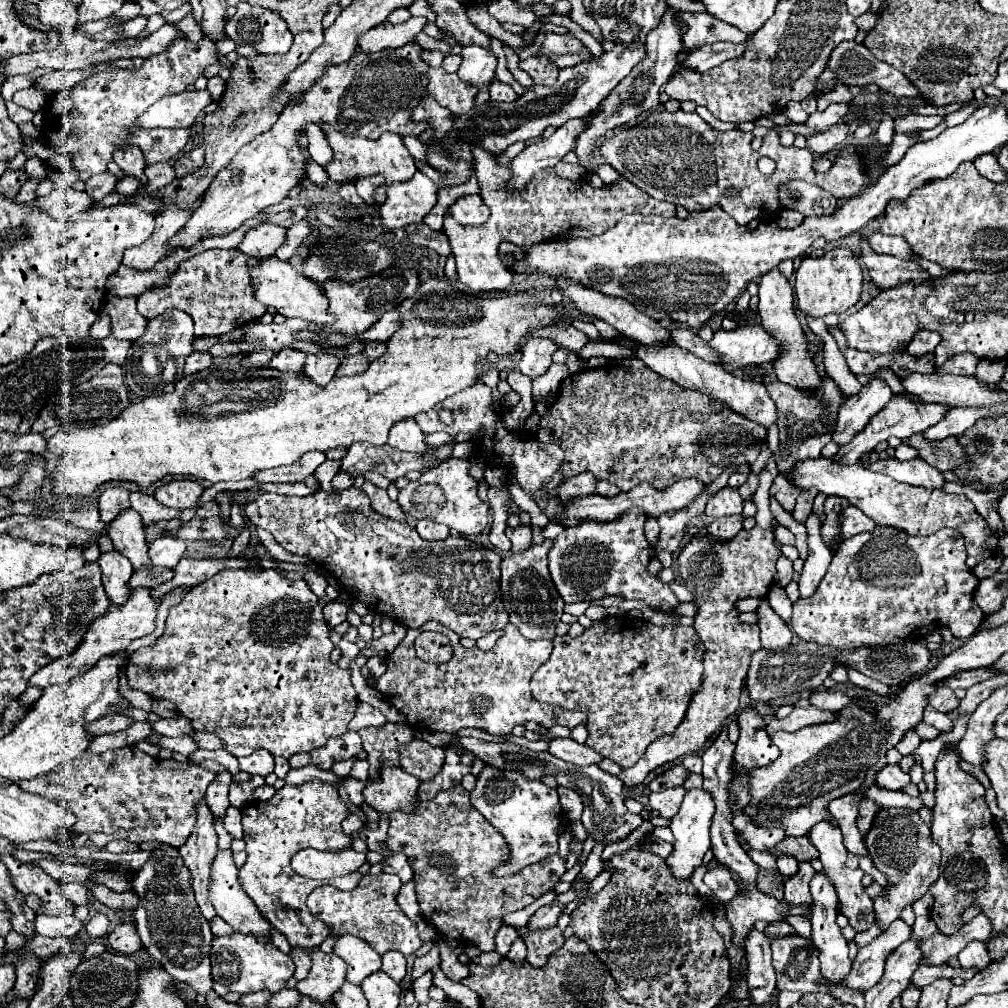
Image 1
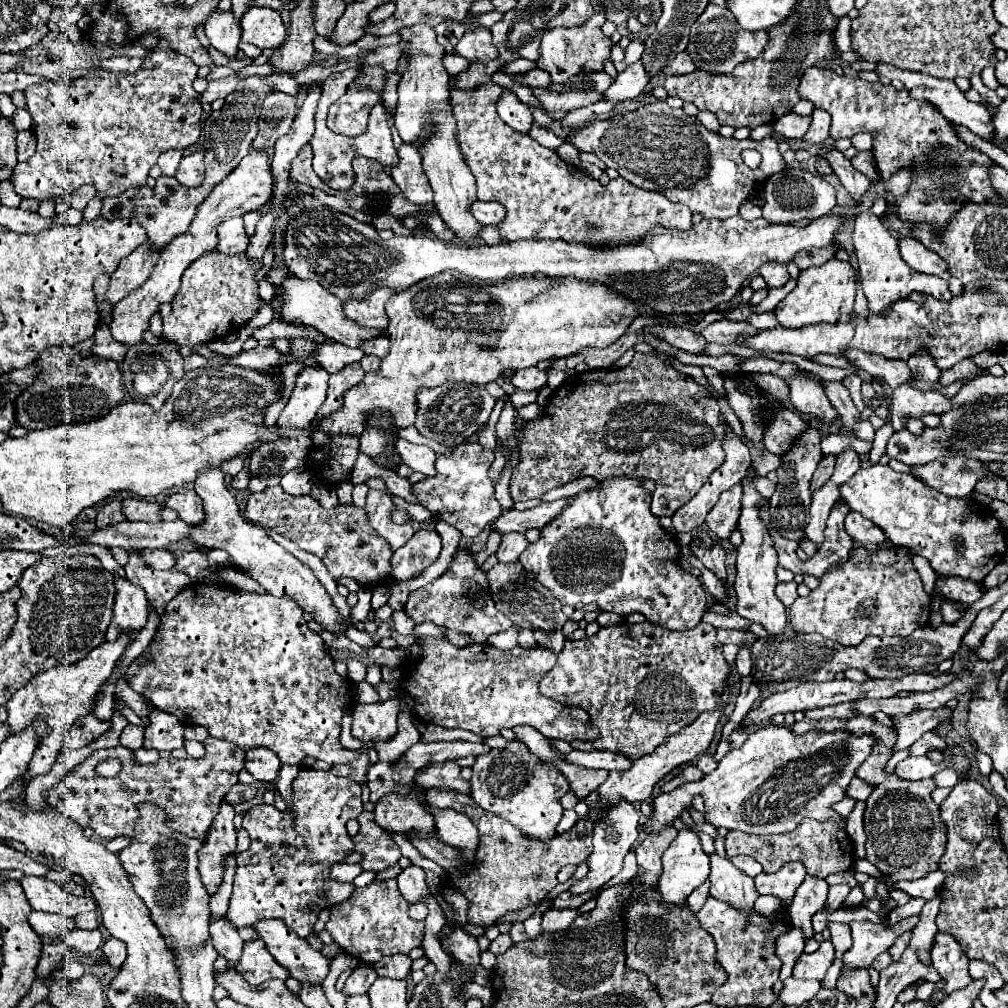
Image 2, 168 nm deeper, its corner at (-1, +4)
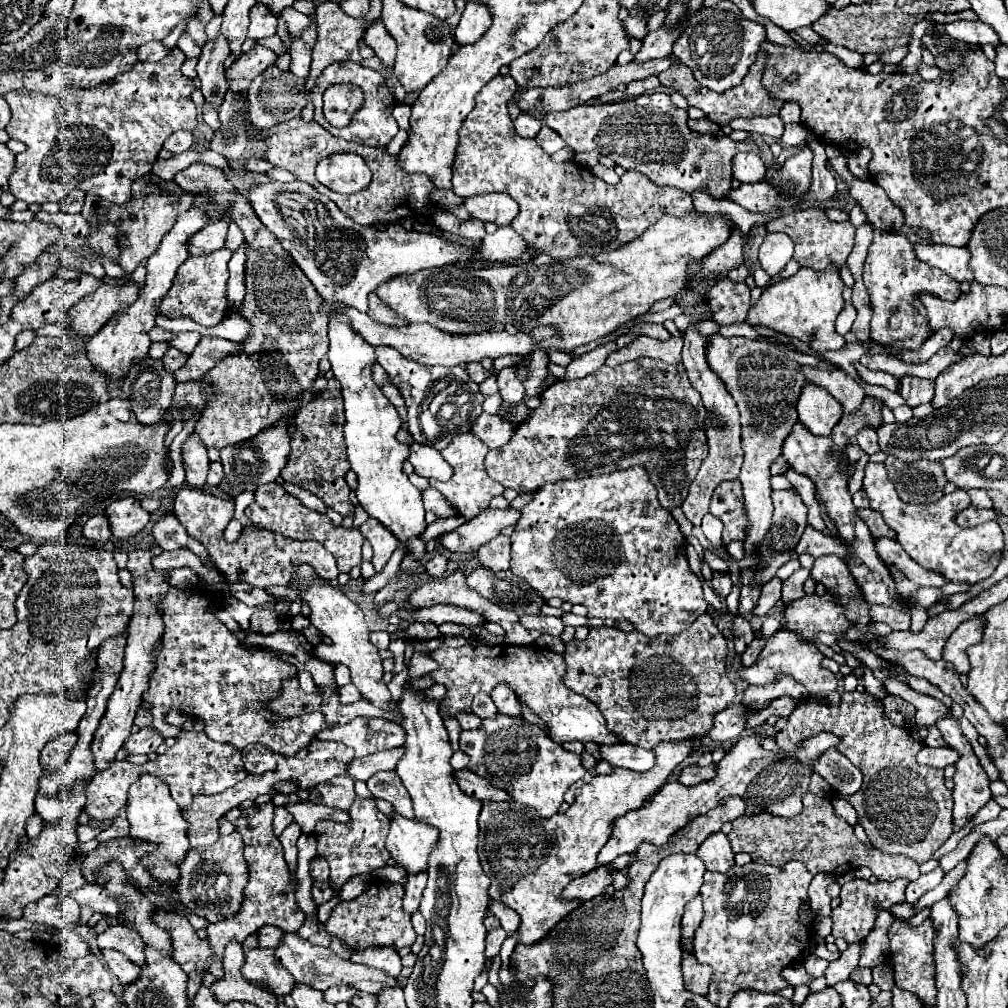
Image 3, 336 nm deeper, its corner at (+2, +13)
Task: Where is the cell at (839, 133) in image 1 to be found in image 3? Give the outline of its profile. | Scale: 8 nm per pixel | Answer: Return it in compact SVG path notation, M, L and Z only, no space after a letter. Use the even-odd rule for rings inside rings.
M840 155L836 159L830 159L830 165L838 173L842 183L848 187L850 195L858 201L858 205L862 207L862 211L866 213L868 221L874 227L890 231L890 229L900 229L904 225L902 213L898 211L898 207L894 207L894 203L888 199L882 187L878 187L874 181L862 181L854 177L848 169L846 157Z

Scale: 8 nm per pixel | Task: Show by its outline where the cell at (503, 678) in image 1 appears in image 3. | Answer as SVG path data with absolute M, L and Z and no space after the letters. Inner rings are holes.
M440 645L432 653L430 659L438 663L436 671L426 673L424 677L432 679L434 683L442 683L448 691L446 697L440 701L440 715L442 719L456 719L458 713L472 713L472 699L476 693L492 693L496 685L504 683L512 689L520 701L520 705L530 707L548 727L550 739L556 743L564 741L594 741L598 745L618 743L616 735L606 729L606 721L598 707L590 703L590 699L572 693L570 689L562 687L564 675L564 659L560 653L538 649L536 645L514 647L514 645L470 645L462 649Z

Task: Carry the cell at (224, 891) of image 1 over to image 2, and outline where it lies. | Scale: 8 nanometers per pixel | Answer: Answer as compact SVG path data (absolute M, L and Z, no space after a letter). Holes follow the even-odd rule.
M261 920L253 926L273 958L289 970L289 974L307 984L321 984L329 974L329 958L311 948L307 940L291 932L281 920Z

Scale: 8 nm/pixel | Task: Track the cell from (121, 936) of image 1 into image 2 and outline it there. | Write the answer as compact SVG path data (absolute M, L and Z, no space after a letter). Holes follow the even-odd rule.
M109 938L105 944L103 944L103 956L105 956L105 962L115 970L119 972L123 962L125 962L125 956L127 956L127 950L125 950L125 944L121 944L121 940L117 938Z

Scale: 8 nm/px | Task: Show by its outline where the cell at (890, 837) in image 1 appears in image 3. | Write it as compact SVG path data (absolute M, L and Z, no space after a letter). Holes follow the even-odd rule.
M844 693L842 701L838 705L824 705L816 701L802 701L792 715L788 717L788 723L782 731L776 733L776 743L792 751L794 743L802 741L802 737L816 735L820 731L830 731L838 737L842 737L842 747L838 749L842 755L846 755L860 771L864 773L864 783L862 789L850 797L846 797L852 807L858 813L858 823L864 827L868 839L878 851L884 851L888 855L906 855L914 859L916 863L924 863L932 859L934 851L948 841L952 835L952 791L944 787L944 771L942 769L932 769L932 767L922 767L914 761L914 755L920 751L920 743L910 739L910 729L906 727L896 727L884 717L882 703L874 699L868 693Z

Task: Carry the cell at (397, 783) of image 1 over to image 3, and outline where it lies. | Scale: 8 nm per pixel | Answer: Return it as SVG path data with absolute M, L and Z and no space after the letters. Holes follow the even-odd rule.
M396 811L390 817L390 831L386 839L386 849L392 853L394 861L410 873L426 871L430 847L438 841L438 829L418 821L408 819Z

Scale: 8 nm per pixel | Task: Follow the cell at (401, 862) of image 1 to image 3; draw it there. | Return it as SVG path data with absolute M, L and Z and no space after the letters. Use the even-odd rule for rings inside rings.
M426 871L408 873L408 875L406 875L406 881L404 881L404 911L406 911L406 913L412 913L412 911L418 909L422 891L424 891L424 887L426 887L426 881L428 881Z

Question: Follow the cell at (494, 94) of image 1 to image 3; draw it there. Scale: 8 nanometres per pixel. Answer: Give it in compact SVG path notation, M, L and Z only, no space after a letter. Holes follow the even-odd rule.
M520 111L520 115L514 119L514 127L516 127L516 133L520 137L534 137L540 131L542 121L536 119L536 117L532 117L526 111Z

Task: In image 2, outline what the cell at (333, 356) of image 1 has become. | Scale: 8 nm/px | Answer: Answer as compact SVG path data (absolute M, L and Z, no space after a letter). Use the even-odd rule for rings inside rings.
M305 368L299 376L297 376L297 384L295 384L295 390L285 406L285 410L281 412L279 420L277 420L277 426L281 430L281 438L277 442L269 442L265 446L259 446L257 450L253 450L249 454L249 486L247 490L253 494L253 492L263 492L267 486L277 486L283 478L283 474L287 474L289 470L295 470L299 466L305 466L307 462L307 456L309 456L309 448L313 446L313 440L311 440L311 420L315 418L319 406L323 404L325 400L325 394L327 394L327 380L329 380L329 372L325 368Z

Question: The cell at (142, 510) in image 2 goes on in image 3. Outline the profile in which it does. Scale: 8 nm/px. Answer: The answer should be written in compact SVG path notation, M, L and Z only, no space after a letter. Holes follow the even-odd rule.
M136 497L116 499L106 507L106 515L110 519L112 535L118 539L126 539L142 531L150 523L150 513L140 505Z

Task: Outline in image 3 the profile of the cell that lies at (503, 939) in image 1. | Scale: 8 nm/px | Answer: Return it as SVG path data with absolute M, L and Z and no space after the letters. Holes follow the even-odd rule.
M502 927L488 931L488 937L486 937L486 955L488 955L488 957L498 955L500 945L502 945L502 941L504 941L506 937L508 937L508 935L506 935L506 931L504 931Z

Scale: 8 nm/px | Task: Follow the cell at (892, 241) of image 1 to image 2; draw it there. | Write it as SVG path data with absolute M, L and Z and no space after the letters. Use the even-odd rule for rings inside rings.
M903 238L903 240L899 240L899 248L901 248L903 260L917 272L933 274L933 276L939 276L945 280L951 276L949 268L945 266L945 260L941 256L937 256L933 250L925 248L919 240Z

